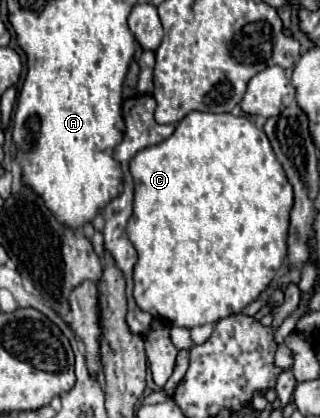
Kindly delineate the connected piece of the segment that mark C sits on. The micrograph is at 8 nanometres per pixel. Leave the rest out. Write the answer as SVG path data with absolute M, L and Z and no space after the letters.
M190 112L176 124L176 130L170 138L166 138L164 142L156 146L148 146L134 156L134 160L130 162L130 174L134 178L134 214L128 220L126 234L138 252L138 262L134 266L134 298L136 298L136 304L144 312L150 312L154 318L162 318L170 322L172 326L194 328L194 326L202 326L206 322L218 322L220 318L242 312L252 300L256 300L272 284L276 270L282 266L288 252L288 246L286 246L288 226L290 226L288 216L290 216L294 198L292 198L292 186L286 180L286 174L280 162L276 160L264 130L256 128L246 116Z

